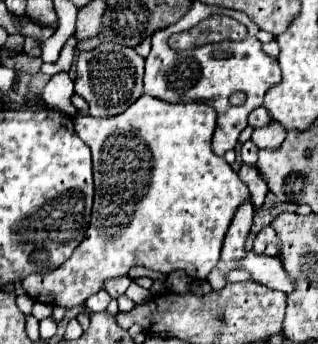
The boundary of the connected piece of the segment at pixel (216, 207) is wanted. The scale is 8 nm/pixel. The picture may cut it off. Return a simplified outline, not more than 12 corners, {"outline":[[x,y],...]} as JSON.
{"outline":[[202,102],[74,116],[84,240],[26,294],[80,306],[132,266],[206,280],[248,188]]}

